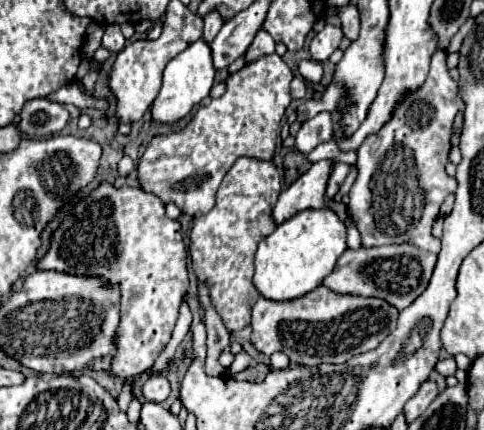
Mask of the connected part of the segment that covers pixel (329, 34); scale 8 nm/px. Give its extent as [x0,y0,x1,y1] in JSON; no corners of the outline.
[311,23,343,61]

